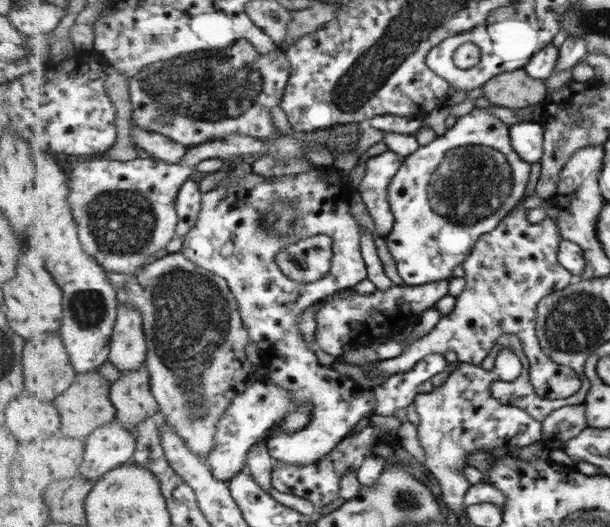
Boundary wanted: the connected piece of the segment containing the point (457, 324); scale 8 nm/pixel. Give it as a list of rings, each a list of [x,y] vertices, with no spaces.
[[[522,203],[505,217],[497,229],[485,233],[476,243],[474,251],[462,265],[466,286],[463,293],[457,296],[453,311],[442,316],[429,335],[417,339],[402,354],[393,359],[381,360],[375,366],[371,362],[368,367],[361,369],[367,377],[405,373],[427,355],[445,355],[448,351],[454,351],[460,362],[481,365],[499,337],[515,334],[530,358],[530,380],[541,397],[565,399],[581,389],[583,381],[580,375],[572,367],[553,361],[535,335],[537,305],[541,299],[567,288],[576,280],[575,275],[560,263],[560,243],[564,240],[564,234],[561,234],[558,223],[548,216],[540,223],[529,223],[528,210],[523,209]]]

